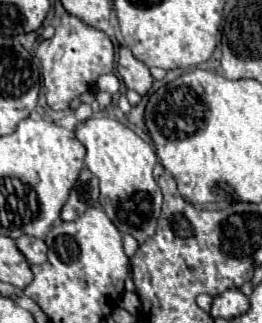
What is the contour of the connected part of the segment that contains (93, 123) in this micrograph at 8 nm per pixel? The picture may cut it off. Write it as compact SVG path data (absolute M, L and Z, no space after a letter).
M95 116L77 124L75 134L85 146L85 164L99 178L99 204L121 234L131 234L139 244L155 234L161 214L161 190L153 180L157 156L131 128L109 116Z

